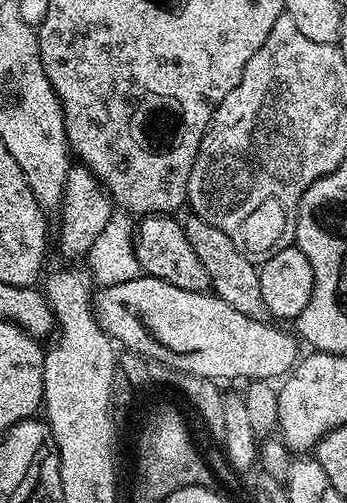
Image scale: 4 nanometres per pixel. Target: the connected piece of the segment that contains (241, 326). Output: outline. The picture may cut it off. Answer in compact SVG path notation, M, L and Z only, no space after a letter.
M143 274L128 282L105 285L94 297L94 314L98 317L98 325L105 330L107 336L121 347L123 344L124 347L131 348L135 357L145 358L155 365L162 364L158 366L165 366L176 372L187 372L209 380L273 381L274 376L285 377L300 359L299 341L293 335L285 336L280 329L273 328L278 327L273 323L248 318L240 314L240 310L232 310L232 306L213 294L180 290L180 286L172 286L155 276Z

